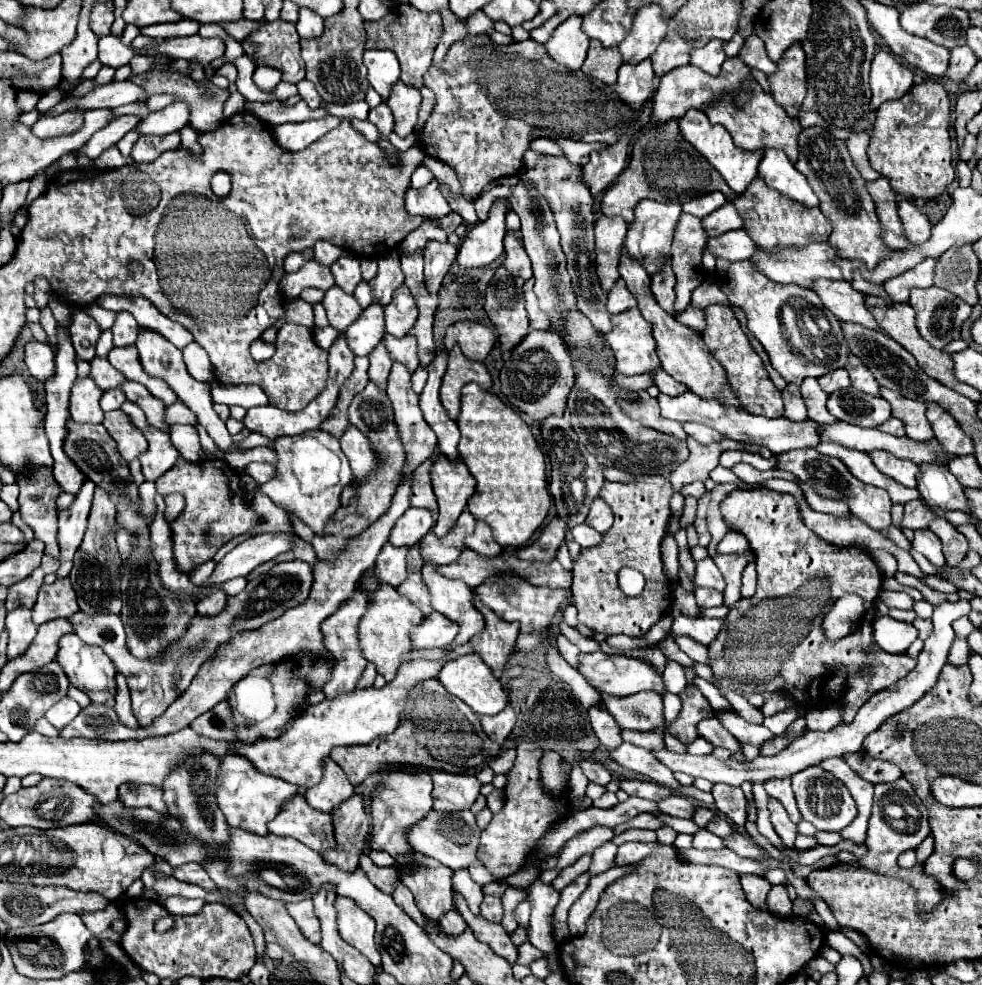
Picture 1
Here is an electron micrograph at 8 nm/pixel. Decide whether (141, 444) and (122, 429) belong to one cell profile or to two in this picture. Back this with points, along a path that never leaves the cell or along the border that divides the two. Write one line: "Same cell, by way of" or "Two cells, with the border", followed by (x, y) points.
Same cell, by way of (131, 438)

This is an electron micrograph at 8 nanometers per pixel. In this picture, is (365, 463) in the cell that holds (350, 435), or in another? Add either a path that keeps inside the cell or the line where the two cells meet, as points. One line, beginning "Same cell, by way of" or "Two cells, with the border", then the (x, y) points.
Same cell, by way of (356, 449)

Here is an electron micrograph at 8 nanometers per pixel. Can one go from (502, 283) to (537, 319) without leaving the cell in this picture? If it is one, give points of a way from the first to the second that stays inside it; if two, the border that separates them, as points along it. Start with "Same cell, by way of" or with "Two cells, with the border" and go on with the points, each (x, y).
Two cells, with the border (525, 281), (525, 285), (523, 286), (523, 292), (526, 300), (526, 311), (528, 314), (529, 326), (531, 330)

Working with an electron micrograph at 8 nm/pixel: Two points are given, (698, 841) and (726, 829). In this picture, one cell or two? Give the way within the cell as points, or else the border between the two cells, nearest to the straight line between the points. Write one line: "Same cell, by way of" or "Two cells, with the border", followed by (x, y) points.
Two cells, with the border (705, 827), (710, 832), (713, 832), (714, 834), (716, 834), (716, 836), (719, 836), (723, 840)

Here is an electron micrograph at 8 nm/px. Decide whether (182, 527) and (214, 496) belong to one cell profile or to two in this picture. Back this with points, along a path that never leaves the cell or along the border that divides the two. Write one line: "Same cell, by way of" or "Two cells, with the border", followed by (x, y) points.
Same cell, by way of (194, 503)

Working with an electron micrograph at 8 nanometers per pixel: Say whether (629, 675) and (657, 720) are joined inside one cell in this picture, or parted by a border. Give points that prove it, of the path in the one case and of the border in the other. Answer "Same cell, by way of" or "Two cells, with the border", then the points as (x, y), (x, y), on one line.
Two cells, with the border (602, 694), (614, 697), (627, 697), (632, 696), (633, 694), (638, 694), (639, 692), (653, 691), (658, 692), (660, 693), (660, 695), (662, 695)

